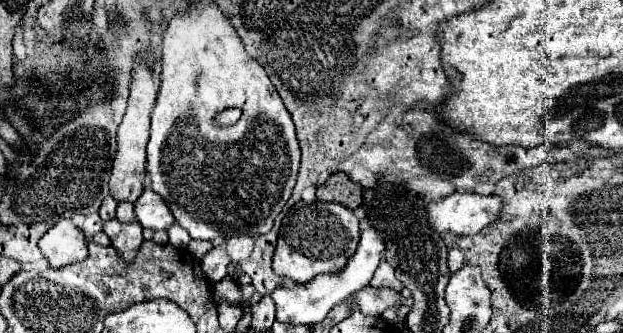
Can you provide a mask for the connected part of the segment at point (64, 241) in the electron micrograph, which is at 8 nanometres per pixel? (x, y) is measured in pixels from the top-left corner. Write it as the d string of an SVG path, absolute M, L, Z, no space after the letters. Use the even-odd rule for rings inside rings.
M60 220L38 242L38 248L50 262L50 266L62 268L72 262L82 262L88 256L86 238L72 220Z

